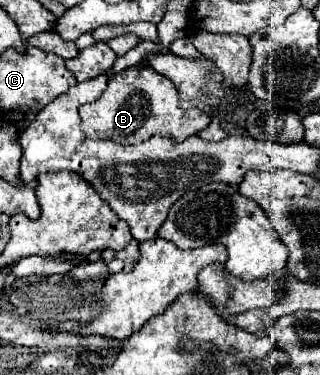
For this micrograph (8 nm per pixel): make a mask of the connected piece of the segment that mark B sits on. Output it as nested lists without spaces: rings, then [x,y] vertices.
[[[148,64],[130,66],[114,74],[106,92],[90,104],[80,106],[82,130],[96,140],[116,140],[120,144],[138,144],[154,134],[170,136],[178,142],[198,134],[210,124],[210,116],[200,110],[182,110],[176,88],[168,78],[154,72]]]

